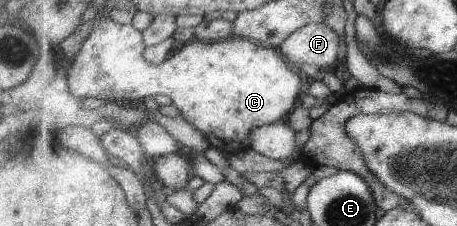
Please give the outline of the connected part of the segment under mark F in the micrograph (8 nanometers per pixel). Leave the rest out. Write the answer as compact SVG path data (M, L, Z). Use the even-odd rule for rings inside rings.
M310 23L299 28L279 47L294 65L315 65L320 70L334 70L341 49L341 37L327 23Z

